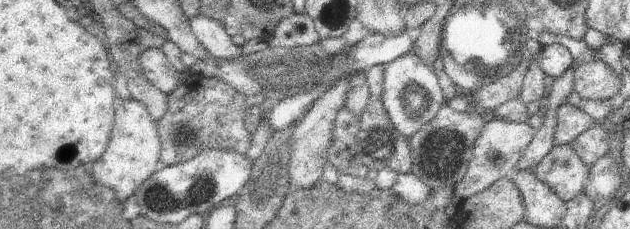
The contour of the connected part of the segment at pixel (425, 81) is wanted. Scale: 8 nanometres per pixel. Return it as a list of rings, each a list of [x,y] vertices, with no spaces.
[[[412,50],[397,57],[386,65],[383,73],[383,92],[381,98],[384,109],[387,111],[392,125],[407,141],[417,131],[432,121],[446,99],[438,85],[438,78],[431,66],[427,66]]]

